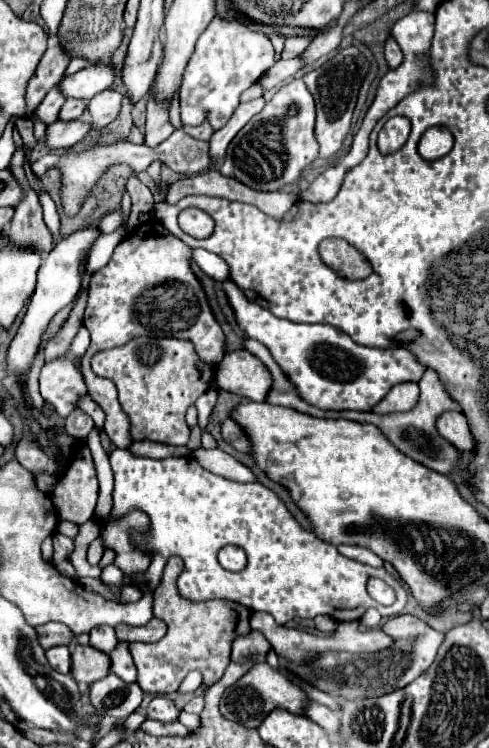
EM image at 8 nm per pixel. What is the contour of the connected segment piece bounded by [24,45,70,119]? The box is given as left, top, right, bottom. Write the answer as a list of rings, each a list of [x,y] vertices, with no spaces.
[[[50,45],[46,49],[44,57],[40,59],[40,65],[36,67],[34,77],[28,81],[24,119],[30,119],[32,111],[38,107],[38,103],[44,99],[44,95],[62,79],[68,63],[70,63],[68,55],[58,45]]]

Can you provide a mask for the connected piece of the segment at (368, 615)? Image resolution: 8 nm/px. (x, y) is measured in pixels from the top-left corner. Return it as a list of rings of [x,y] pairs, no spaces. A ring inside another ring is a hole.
[[[368,609],[368,611],[364,613],[364,617],[360,619],[360,623],[362,623],[364,627],[368,627],[368,629],[378,627],[378,625],[380,625],[380,621],[382,621],[382,617],[380,617],[380,613],[378,613],[376,609]]]

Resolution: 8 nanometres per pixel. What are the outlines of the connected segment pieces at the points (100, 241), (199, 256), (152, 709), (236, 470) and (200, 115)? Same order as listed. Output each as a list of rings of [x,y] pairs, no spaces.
[[[124,225],[120,229],[116,229],[114,233],[110,235],[100,235],[90,253],[88,253],[88,261],[86,261],[86,273],[94,273],[98,269],[102,269],[106,265],[106,261],[112,257],[112,251],[114,247],[122,241],[122,235],[124,235]]]
[[[194,249],[192,251],[192,259],[198,263],[198,267],[208,275],[208,277],[212,277],[212,279],[216,279],[216,281],[220,281],[220,279],[224,279],[226,277],[226,263],[220,259],[220,257],[216,257],[216,255],[212,255],[212,253],[208,253],[208,251],[204,251],[204,249]]]
[[[154,697],[144,715],[146,715],[146,719],[172,723],[172,721],[178,721],[180,711],[174,707],[174,703],[168,697]]]
[[[196,449],[192,453],[196,457],[196,461],[200,461],[200,465],[216,475],[222,475],[226,479],[232,481],[240,481],[240,483],[250,483],[256,481],[256,477],[252,475],[252,471],[248,467],[244,467],[242,463],[238,463],[232,455],[220,451],[220,449]]]
[[[216,17],[196,43],[196,51],[184,71],[180,89],[180,115],[184,125],[200,125],[208,121],[214,129],[222,129],[238,107],[240,93],[252,87],[260,75],[274,65],[274,47],[256,25],[240,17]]]

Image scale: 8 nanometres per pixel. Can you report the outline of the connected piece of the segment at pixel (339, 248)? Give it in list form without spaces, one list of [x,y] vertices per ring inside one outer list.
[[[342,239],[322,241],[320,257],[338,277],[344,277],[344,279],[360,280],[371,273],[368,259]]]

